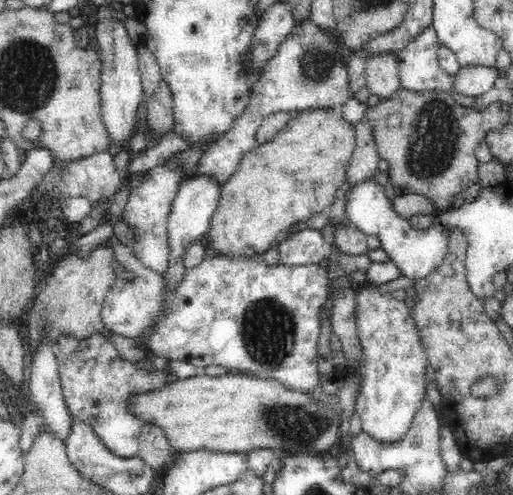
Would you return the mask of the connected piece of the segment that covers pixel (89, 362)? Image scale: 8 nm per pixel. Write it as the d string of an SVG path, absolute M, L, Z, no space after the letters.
M104 333L82 339L62 336L57 341L55 352L66 405L72 415L90 425L100 442L118 457L136 456L144 423L129 412L129 401L138 394L166 384L168 377L164 370L142 370L138 364L125 360Z

